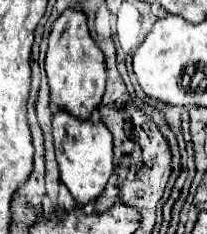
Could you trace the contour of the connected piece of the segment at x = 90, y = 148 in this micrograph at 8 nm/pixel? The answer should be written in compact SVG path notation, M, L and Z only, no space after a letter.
M57 111L53 115L53 139L55 139L55 157L57 157L61 181L71 191L77 207L85 207L89 201L97 199L103 193L113 173L111 133L101 121L93 125L89 119L79 121L69 113Z

